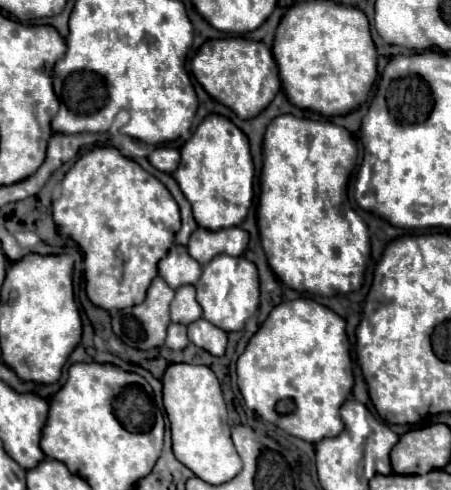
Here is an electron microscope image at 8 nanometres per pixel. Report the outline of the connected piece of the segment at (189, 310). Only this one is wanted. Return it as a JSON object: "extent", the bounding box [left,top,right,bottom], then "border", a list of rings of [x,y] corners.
{"extent":[171,286,203,326],"border":[[[181,286],[175,292],[175,298],[171,302],[171,322],[187,326],[193,320],[199,320],[201,314],[203,314],[203,310],[195,300],[195,288],[193,286]]]}

